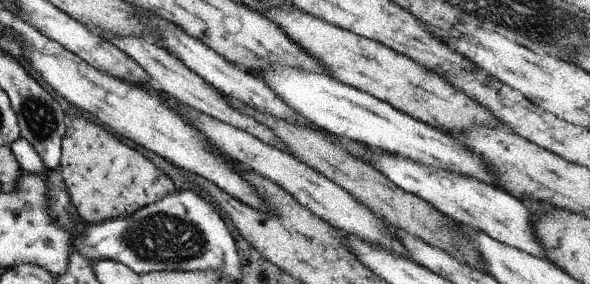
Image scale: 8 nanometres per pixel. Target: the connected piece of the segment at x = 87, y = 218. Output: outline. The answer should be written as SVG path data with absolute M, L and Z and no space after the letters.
M74 117L60 141L60 179L71 209L83 223L101 223L127 217L139 207L149 205L171 193L175 187L168 175L134 148L128 147L102 126Z

